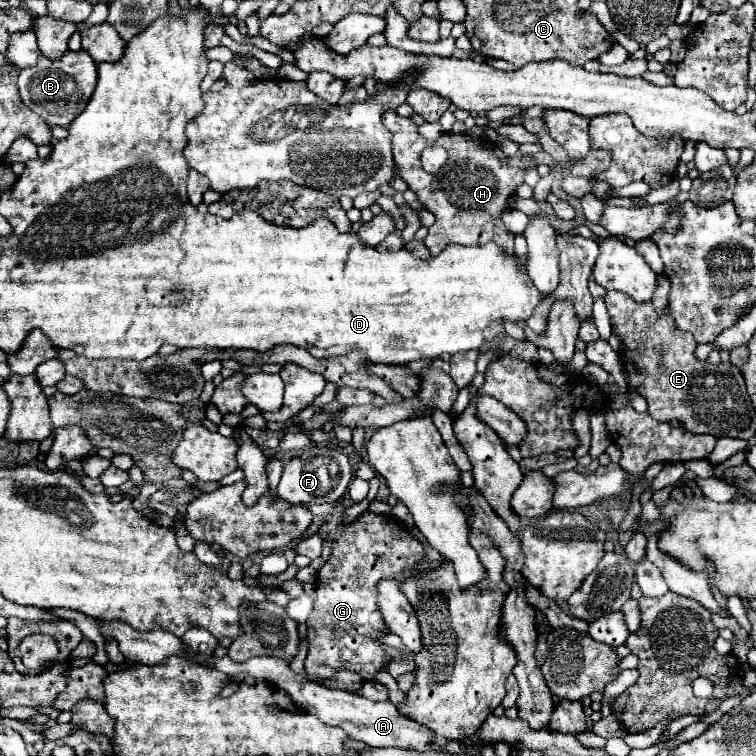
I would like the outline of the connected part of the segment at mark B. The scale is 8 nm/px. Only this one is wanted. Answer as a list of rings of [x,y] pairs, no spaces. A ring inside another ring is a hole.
[[[84,49],[66,51],[60,59],[48,59],[40,53],[34,67],[18,73],[18,89],[24,105],[40,115],[50,127],[68,127],[86,109],[96,89],[96,63]]]

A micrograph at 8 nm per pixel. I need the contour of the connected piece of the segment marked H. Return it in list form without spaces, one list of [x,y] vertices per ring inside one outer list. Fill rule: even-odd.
[[[394,111],[386,113],[384,125],[394,131],[392,153],[398,165],[398,175],[408,183],[408,187],[418,193],[418,199],[428,211],[436,215],[436,223],[428,229],[423,242],[432,255],[438,255],[449,244],[473,246],[478,244],[481,234],[480,223],[496,219],[504,209],[508,209],[508,199],[524,183],[524,173],[536,167],[530,155],[516,153],[506,157],[502,149],[484,139],[466,137],[466,133],[442,133],[438,145],[446,147],[450,153],[448,163],[440,173],[426,173],[420,165],[420,153],[426,147],[426,139],[418,133],[418,125],[410,117],[402,117]]]

